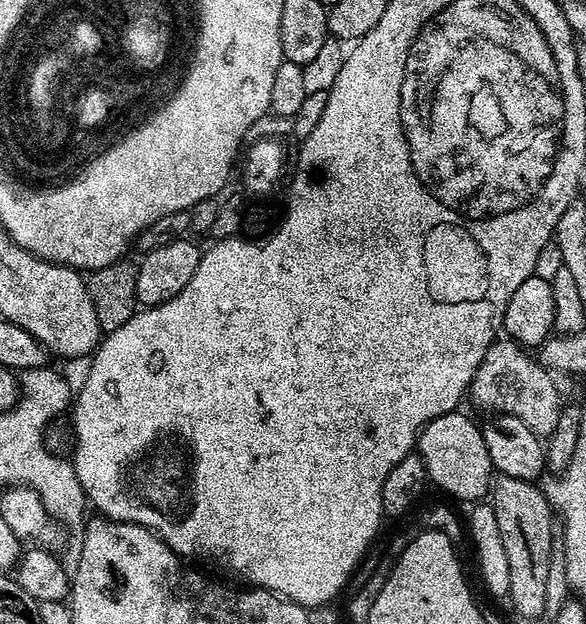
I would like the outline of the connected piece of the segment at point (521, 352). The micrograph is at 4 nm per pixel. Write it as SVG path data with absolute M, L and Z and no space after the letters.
M498 338L486 350L482 362L472 379L470 400L477 404L484 414L517 416L534 430L541 438L548 438L558 424L562 409L560 388L556 385L557 377L549 372L529 349L515 340Z

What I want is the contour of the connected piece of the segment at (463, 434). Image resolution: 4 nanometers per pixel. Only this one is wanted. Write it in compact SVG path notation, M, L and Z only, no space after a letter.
M463 411L447 412L438 418L434 418L420 431L418 437L418 454L428 471L428 479L434 485L437 484L448 496L456 500L468 500L467 502L480 502L489 495L494 483L494 469L490 462L490 454L486 450L484 433L479 423L475 424L468 416L463 416Z

